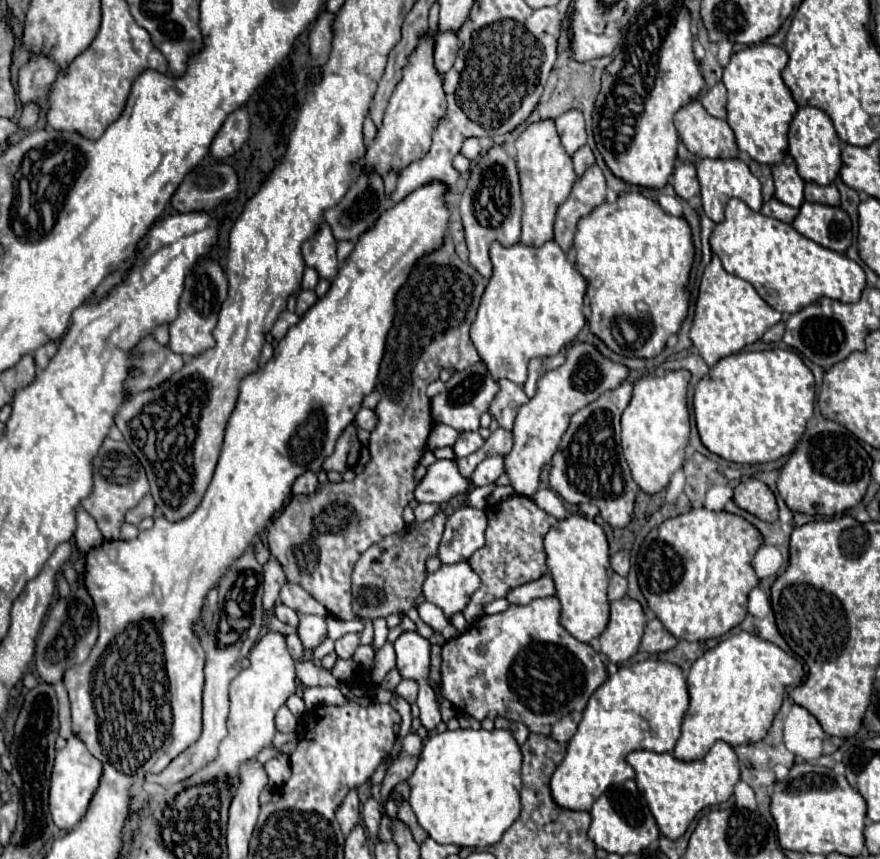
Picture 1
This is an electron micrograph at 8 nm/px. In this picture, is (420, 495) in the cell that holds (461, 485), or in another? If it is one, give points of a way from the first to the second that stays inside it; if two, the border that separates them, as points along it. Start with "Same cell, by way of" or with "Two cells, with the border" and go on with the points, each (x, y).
Same cell, by way of (431, 497)

